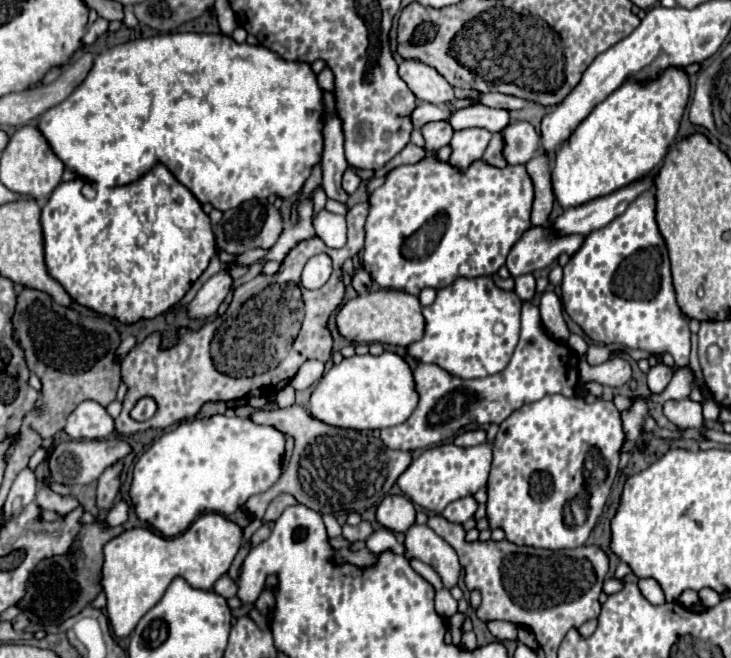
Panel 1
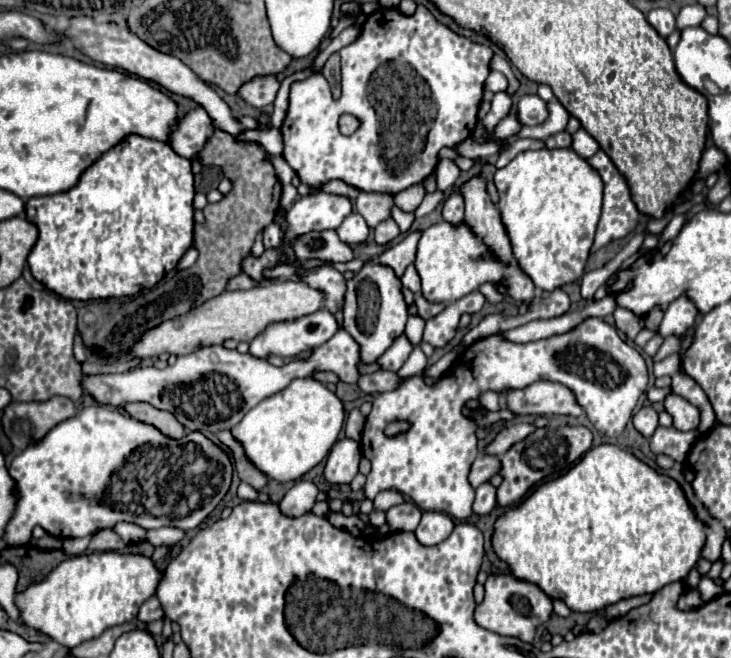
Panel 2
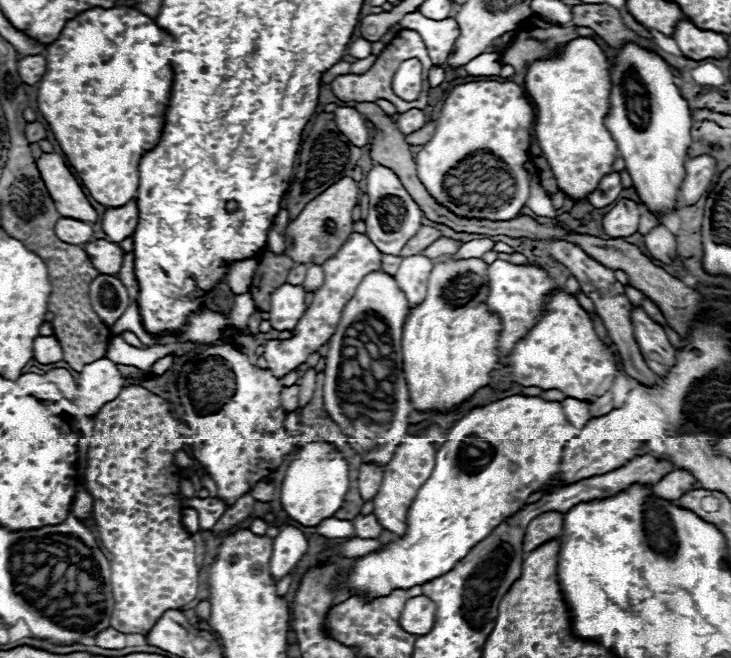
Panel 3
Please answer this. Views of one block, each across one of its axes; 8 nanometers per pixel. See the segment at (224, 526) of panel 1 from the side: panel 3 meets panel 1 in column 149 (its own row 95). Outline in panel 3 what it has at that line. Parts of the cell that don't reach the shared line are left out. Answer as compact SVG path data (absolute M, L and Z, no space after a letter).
M592 38L568 42L558 56L536 60L526 72L526 92L536 110L536 140L550 164L558 188L572 200L586 200L618 158L604 118L610 112L610 62Z

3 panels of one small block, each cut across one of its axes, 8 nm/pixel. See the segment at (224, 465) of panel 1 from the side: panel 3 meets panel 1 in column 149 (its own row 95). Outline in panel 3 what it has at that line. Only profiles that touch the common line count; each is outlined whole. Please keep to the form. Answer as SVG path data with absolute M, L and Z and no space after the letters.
M508 80L458 84L444 100L432 140L416 154L418 178L436 202L448 206L448 210L460 218L514 218L526 206L530 192L524 162L530 156L528 148L532 124L534 108L518 84Z

